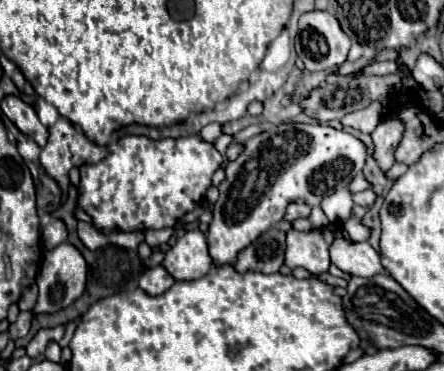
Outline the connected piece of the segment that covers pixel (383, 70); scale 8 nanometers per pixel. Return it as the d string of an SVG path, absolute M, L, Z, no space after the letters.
M377 62L373 66L367 66L363 72L371 72L371 74L397 74L399 72L399 64L397 62Z

